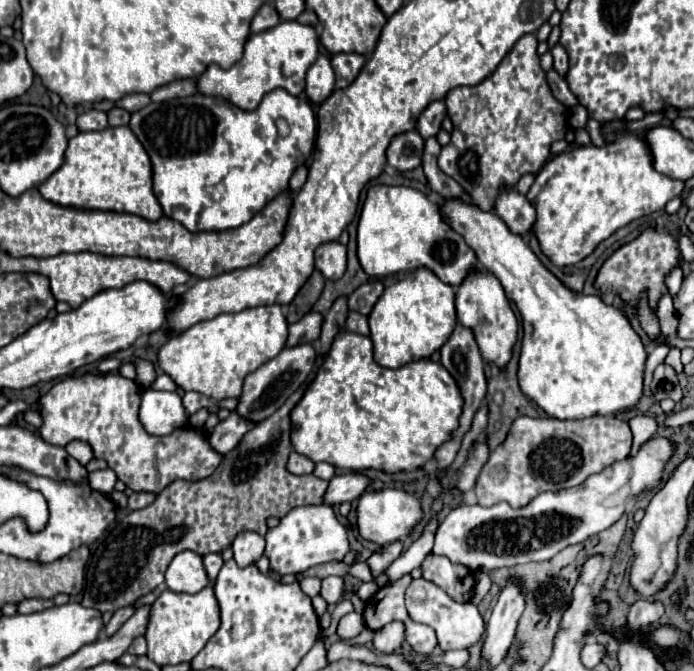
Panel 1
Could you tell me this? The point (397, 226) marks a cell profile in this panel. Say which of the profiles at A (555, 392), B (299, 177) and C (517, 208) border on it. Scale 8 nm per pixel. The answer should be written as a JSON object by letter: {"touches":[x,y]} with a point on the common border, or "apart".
{"A":{"touches":[458,233]},"B":"apart","C":"apart"}

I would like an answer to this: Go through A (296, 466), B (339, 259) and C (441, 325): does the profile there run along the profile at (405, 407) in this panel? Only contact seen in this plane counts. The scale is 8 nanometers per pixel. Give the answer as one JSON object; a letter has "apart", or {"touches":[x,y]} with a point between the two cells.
{"A":{"touches":[304,456]},"B":"apart","C":{"touches":[388,366]}}

